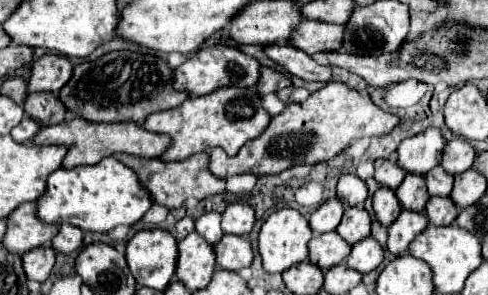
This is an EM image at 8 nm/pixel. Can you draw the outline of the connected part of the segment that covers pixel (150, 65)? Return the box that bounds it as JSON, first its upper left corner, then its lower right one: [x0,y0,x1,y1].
[59,50,187,124]

